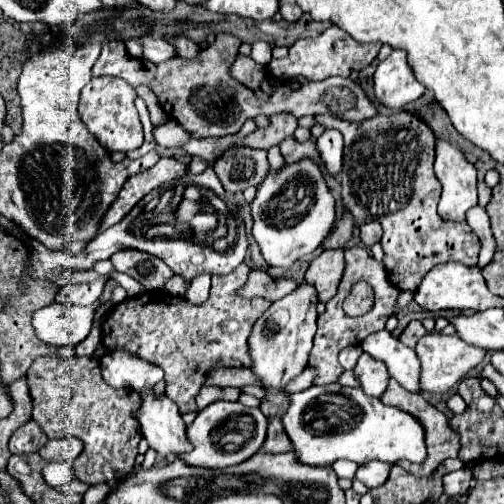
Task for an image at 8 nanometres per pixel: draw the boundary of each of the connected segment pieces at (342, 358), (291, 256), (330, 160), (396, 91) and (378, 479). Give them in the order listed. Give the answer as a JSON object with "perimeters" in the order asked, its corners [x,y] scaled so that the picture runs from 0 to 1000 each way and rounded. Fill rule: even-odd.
{"perimeters":[[[[690,687],[673,698],[671,714],[673,722],[685,730],[685,734],[696,734],[706,724],[712,706],[716,706],[716,687]]],[[[597,317],[589,325],[565,329],[558,341],[534,345],[510,373],[510,389],[498,401],[498,425],[502,425],[502,468],[518,488],[522,512],[538,532],[569,536],[577,524],[609,504],[617,504],[637,480],[649,472],[661,440],[665,440],[665,393],[653,385],[653,373],[645,369],[637,329],[617,317]]],[[[645,258],[629,274],[629,302],[633,302],[633,321],[653,349],[669,349],[677,337],[677,317],[681,317],[681,274],[669,258]]],[[[780,99],[740,147],[740,183],[760,210],[788,218],[835,194],[843,171],[827,163],[819,139],[812,139],[808,107],[800,99]]],[[[736,913],[708,929],[704,948],[716,952],[728,968],[744,968],[744,964],[756,964],[756,956],[764,956],[764,948],[772,944],[772,929],[776,929],[776,921]]]]}

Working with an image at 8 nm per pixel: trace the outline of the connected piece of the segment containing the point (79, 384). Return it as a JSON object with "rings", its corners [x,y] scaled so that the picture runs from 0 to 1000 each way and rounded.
{"rings":[[[73,710],[65,726],[54,734],[54,762],[58,782],[65,790],[65,833],[73,833],[81,853],[105,869],[125,865],[153,865],[165,873],[169,889],[161,905],[149,909],[149,940],[157,952],[192,960],[192,956],[224,956],[228,948],[244,944],[248,937],[260,937],[272,905],[272,881],[280,873],[280,853],[268,817],[276,813],[276,786],[256,786],[252,774],[224,774],[200,758],[200,746],[192,746],[188,758],[188,726],[192,710]]]}

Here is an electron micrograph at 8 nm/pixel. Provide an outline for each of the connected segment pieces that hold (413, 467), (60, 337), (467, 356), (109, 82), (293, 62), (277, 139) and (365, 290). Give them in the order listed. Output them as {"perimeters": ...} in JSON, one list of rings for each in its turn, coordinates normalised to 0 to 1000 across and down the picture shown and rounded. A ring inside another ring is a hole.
{"perimeters":[[[[772,754],[772,762],[768,762],[768,774],[764,774],[764,782],[756,786],[756,798],[764,798],[764,802],[776,802],[776,806],[788,806],[788,810],[796,810],[796,813],[804,813],[804,817],[812,817],[812,821],[819,821],[835,841],[839,841],[839,849],[843,849],[843,877],[847,877],[847,913],[839,917],[839,921],[815,921],[815,917],[792,917],[792,925],[796,929],[804,929],[812,940],[819,940],[819,944],[851,944],[851,940],[859,940],[859,933],[875,921],[875,917],[883,917],[887,909],[911,909],[911,893],[915,893],[915,865],[911,865],[911,857],[903,857],[895,845],[891,845],[891,833],[887,833],[887,825],[879,821],[879,817],[871,817],[863,806],[855,806],[835,782],[819,782],[819,778],[812,778],[812,774],[804,774],[804,770],[796,770],[788,758],[780,758],[780,754]]],[[[105,599],[77,611],[73,623],[65,623],[69,663],[101,687],[153,687],[173,671],[196,607],[196,599],[181,607]]],[[[843,663],[827,687],[823,687],[827,710],[835,718],[835,746],[831,766],[839,778],[887,778],[899,762],[907,762],[915,750],[927,746],[931,734],[938,734],[962,706],[962,694],[923,683],[915,671],[899,667],[875,667],[875,663]]],[[[200,151],[185,155],[161,183],[161,202],[157,202],[157,226],[161,238],[169,242],[173,258],[196,278],[204,294],[216,302],[256,302],[280,290],[284,282],[284,250],[276,242],[276,226],[268,218],[268,194],[272,183],[264,171],[252,163],[240,163],[232,151]]],[[[657,52],[645,63],[637,63],[629,75],[605,75],[605,79],[589,79],[577,95],[573,107],[558,119],[538,119],[530,131],[530,143],[562,163],[597,155],[609,163],[621,159],[645,159],[653,151],[681,151],[692,155],[700,143],[712,143],[716,135],[732,131],[748,103],[752,103],[756,87],[712,87],[700,75],[692,75],[692,67],[685,67],[677,56]]],[[[546,226],[538,230],[538,246],[530,254],[510,254],[498,270],[478,278],[470,290],[498,290],[498,294],[522,294],[534,298],[538,290],[558,286],[565,274],[573,274],[589,254],[589,234],[573,234],[569,226]]],[[[708,560],[696,575],[696,583],[685,591],[681,615],[692,627],[716,627],[716,623],[724,623],[724,615],[732,615],[736,599],[740,599],[736,567],[724,560]]]]}

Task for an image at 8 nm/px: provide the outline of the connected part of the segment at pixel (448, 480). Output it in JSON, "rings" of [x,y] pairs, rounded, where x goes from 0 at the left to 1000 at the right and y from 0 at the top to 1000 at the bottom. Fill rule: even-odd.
{"rings":[[[915,929],[907,937],[883,940],[879,944],[879,980],[883,984],[915,984],[931,972],[935,956],[935,933],[931,929]]]}

